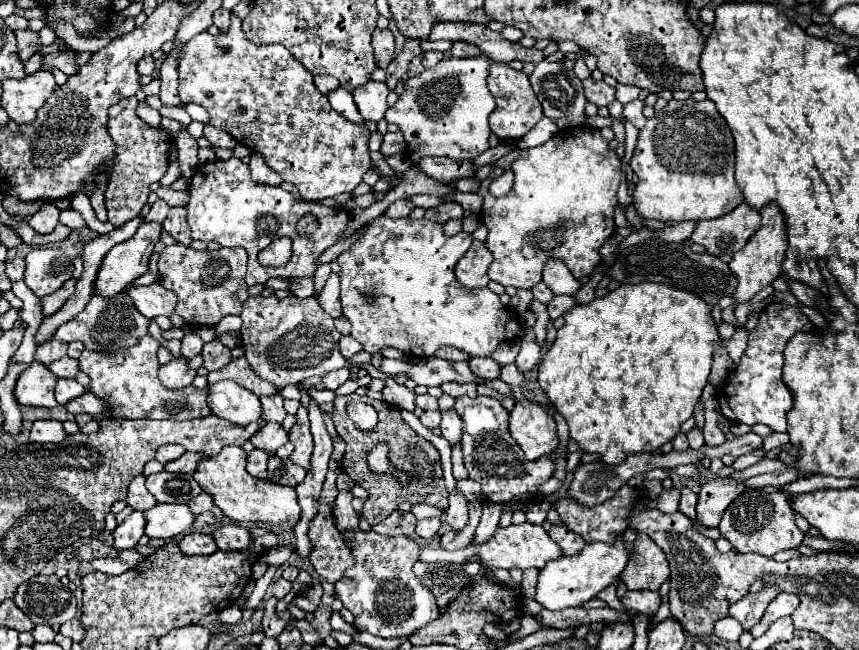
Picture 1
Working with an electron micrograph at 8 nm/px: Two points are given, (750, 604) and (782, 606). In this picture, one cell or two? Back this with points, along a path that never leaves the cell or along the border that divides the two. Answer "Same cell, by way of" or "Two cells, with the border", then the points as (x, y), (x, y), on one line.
Two cells, with the border (749, 632), (751, 627), (759, 623), (767, 607), (780, 592)

